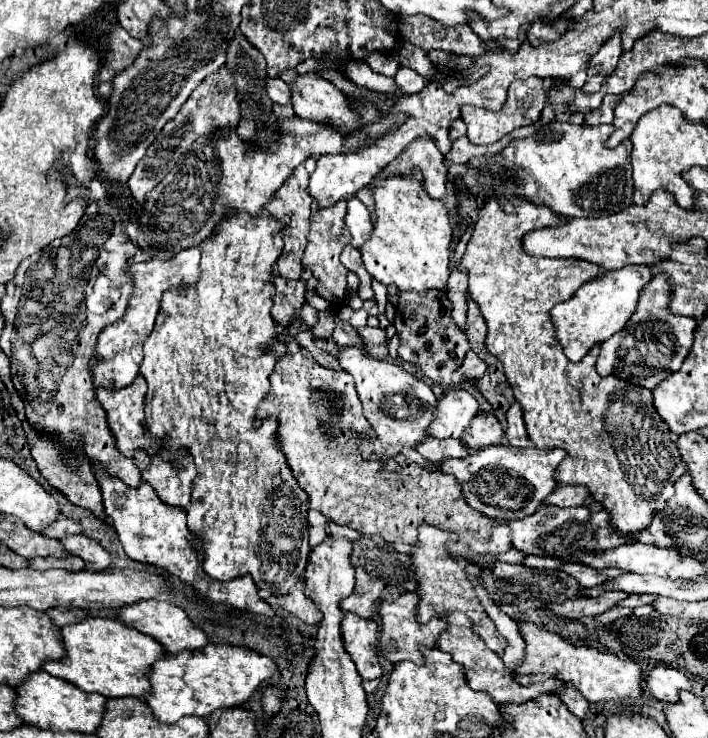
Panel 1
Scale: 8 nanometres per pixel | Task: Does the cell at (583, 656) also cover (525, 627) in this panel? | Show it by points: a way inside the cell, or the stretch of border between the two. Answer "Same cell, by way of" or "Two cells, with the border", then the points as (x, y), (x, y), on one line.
Same cell, by way of (578, 654)

